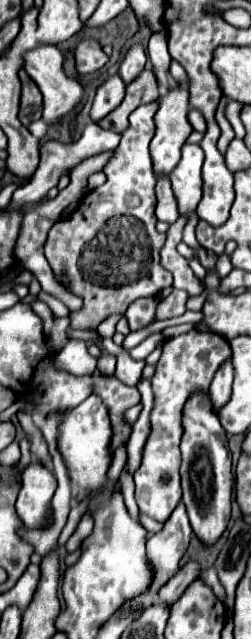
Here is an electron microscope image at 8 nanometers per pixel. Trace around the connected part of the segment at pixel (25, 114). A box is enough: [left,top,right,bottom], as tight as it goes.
[19,71,43,125]

